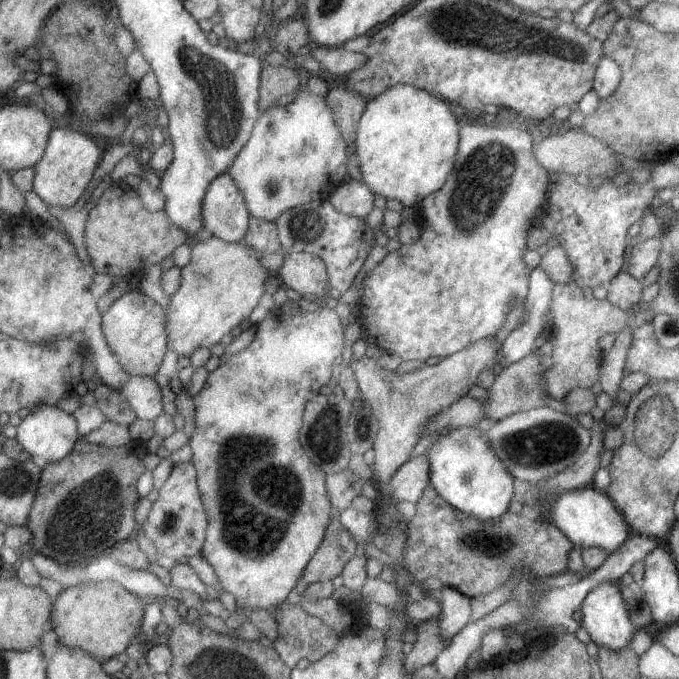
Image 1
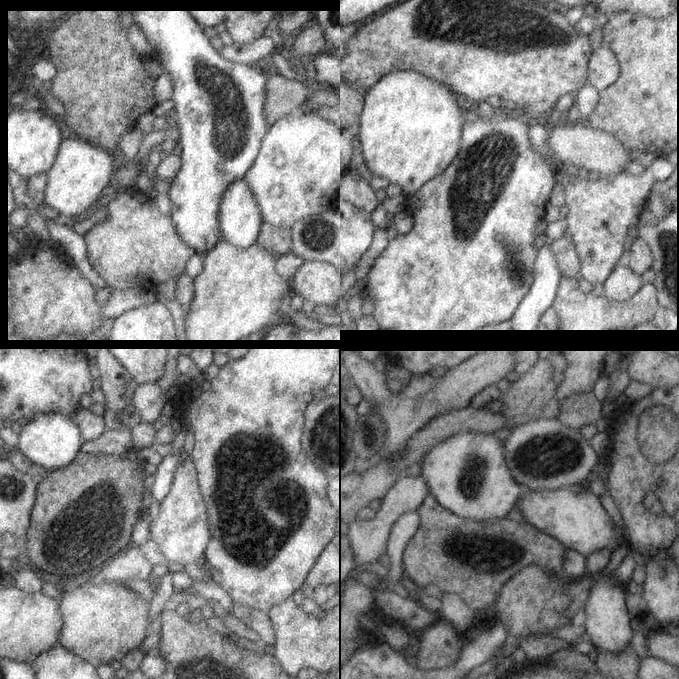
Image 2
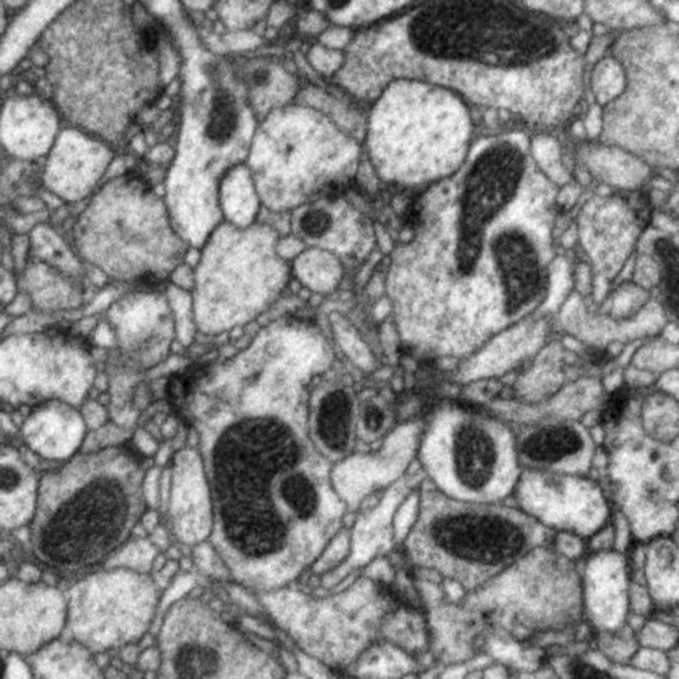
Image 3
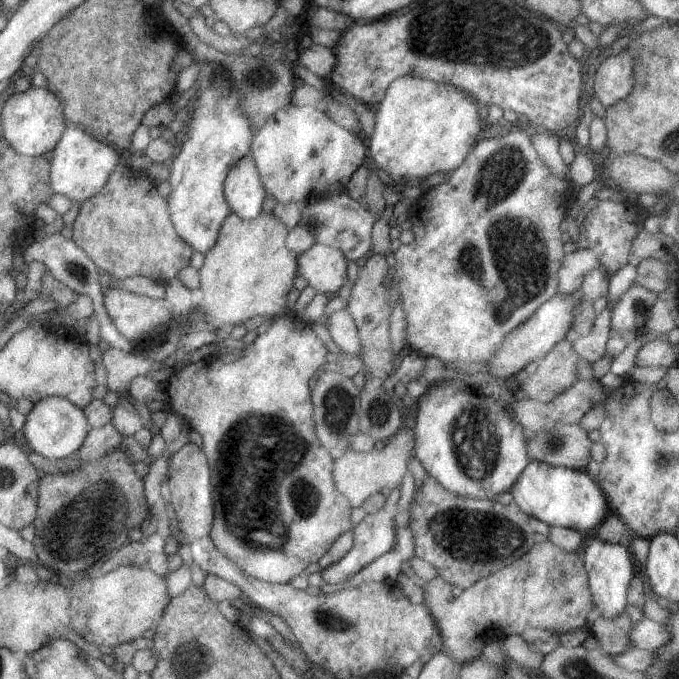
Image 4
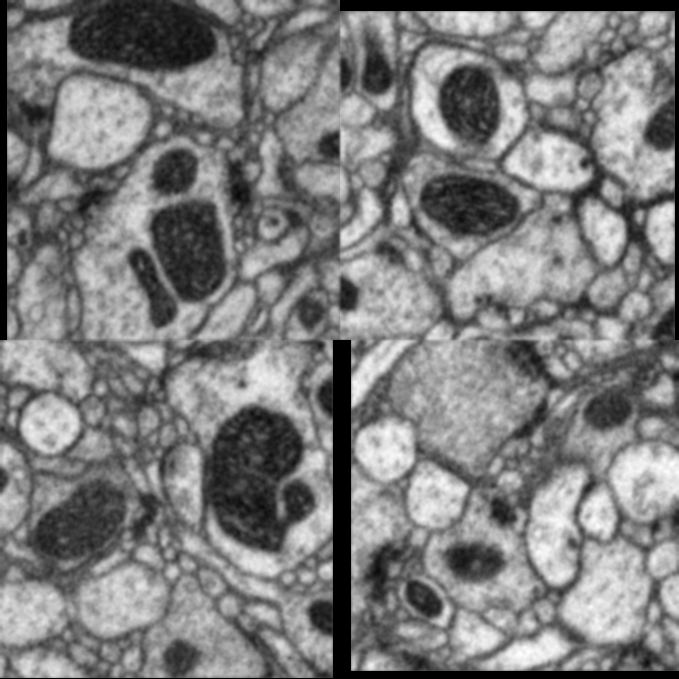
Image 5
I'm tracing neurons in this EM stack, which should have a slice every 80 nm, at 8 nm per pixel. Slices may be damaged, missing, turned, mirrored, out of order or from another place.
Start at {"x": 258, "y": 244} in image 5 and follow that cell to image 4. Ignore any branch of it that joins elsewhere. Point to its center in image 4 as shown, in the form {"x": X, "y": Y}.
{"x": 574, "y": 266}

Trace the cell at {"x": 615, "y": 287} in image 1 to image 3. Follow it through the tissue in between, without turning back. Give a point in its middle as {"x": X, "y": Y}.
{"x": 627, "y": 299}

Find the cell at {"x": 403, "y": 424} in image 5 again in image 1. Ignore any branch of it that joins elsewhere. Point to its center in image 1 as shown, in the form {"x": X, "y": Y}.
{"x": 21, "y": 131}

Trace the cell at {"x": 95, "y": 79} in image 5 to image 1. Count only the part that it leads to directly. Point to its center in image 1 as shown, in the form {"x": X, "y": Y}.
{"x": 407, "y": 140}

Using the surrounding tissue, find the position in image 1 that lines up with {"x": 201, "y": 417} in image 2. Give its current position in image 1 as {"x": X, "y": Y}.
{"x": 202, "y": 408}

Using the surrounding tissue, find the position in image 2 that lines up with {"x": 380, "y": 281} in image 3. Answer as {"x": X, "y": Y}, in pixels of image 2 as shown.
{"x": 378, "y": 271}

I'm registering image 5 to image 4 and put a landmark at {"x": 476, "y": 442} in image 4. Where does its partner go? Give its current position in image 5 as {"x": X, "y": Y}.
{"x": 472, "y": 113}

